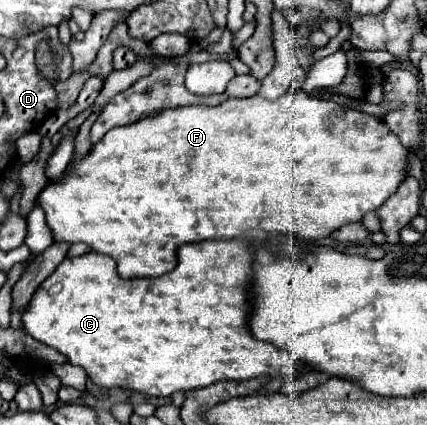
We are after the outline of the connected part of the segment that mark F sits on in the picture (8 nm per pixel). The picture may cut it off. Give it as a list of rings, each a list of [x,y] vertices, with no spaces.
[[[294,87],[284,97],[276,101],[268,101],[264,97],[244,97],[236,99],[230,97],[224,103],[216,107],[206,105],[192,105],[192,107],[178,107],[178,109],[166,109],[160,111],[154,117],[140,119],[138,123],[132,123],[130,127],[116,127],[108,131],[86,157],[76,159],[76,163],[64,173],[62,181],[48,183],[42,193],[38,195],[38,205],[46,213],[46,221],[52,229],[54,241],[66,241],[66,243],[86,243],[96,253],[110,255],[116,265],[118,273],[124,279],[132,277],[160,277],[164,273],[170,273],[176,267],[176,253],[186,243],[200,243],[210,239],[236,239],[246,237],[250,233],[282,233],[306,241],[318,241],[332,231],[340,229],[342,225],[362,221],[362,217],[368,211],[376,211],[390,195],[396,193],[398,185],[408,175],[408,159],[410,149],[400,143],[400,139],[388,131],[388,125],[372,115],[366,115],[358,109],[350,109],[344,105],[338,105],[334,101],[324,101],[320,97],[308,95],[302,89]]]

